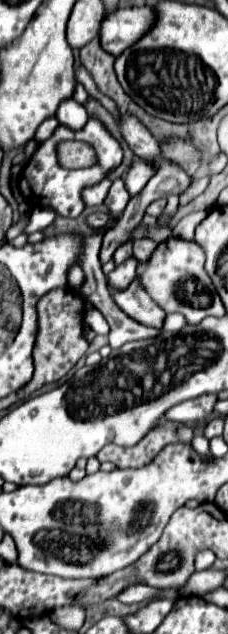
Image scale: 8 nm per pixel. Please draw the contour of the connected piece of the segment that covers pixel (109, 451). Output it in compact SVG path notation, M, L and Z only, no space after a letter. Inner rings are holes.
M167 422L155 430L151 430L139 444L123 448L117 444L107 444L103 452L99 452L99 462L113 462L117 468L141 468L149 464L157 452L167 446L169 442L187 442L191 444L193 430L183 428L175 422ZM177 426L177 428L175 428Z

